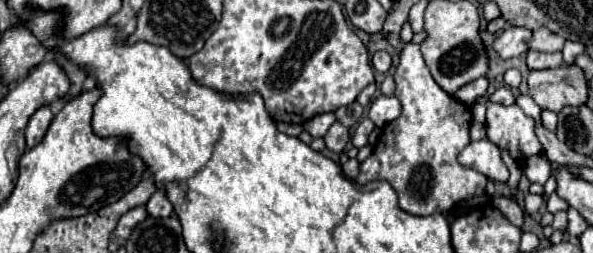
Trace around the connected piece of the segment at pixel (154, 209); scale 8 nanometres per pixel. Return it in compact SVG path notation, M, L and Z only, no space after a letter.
M156 190L152 194L152 198L146 202L146 212L152 218L166 218L172 214L172 204L168 202L168 198L164 196L164 192Z

